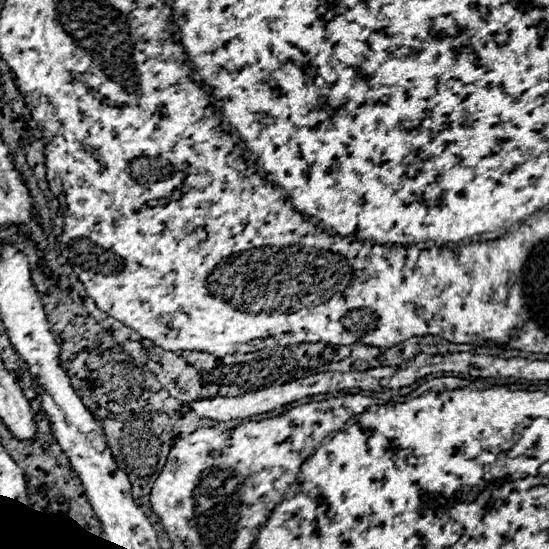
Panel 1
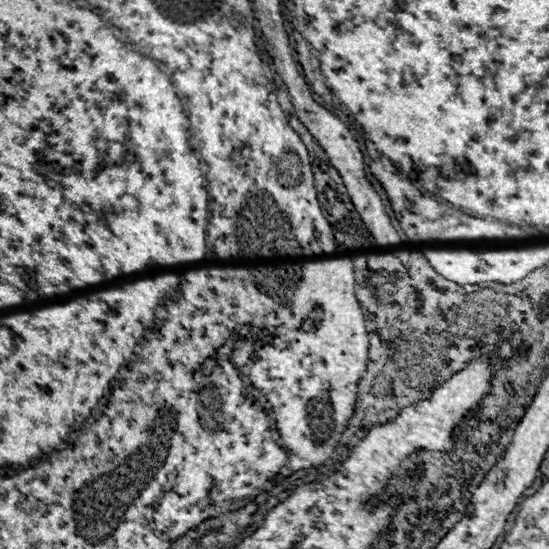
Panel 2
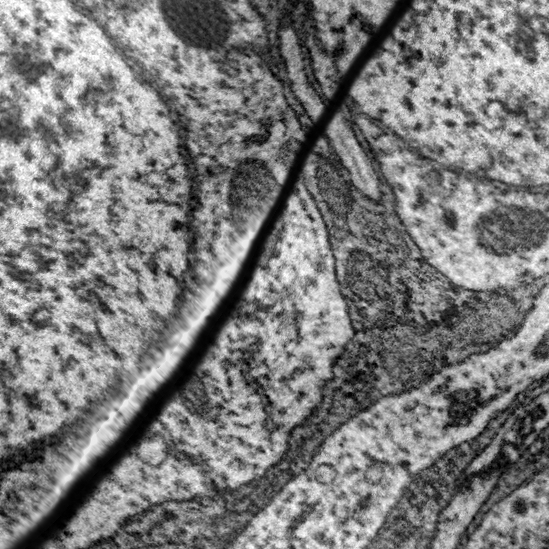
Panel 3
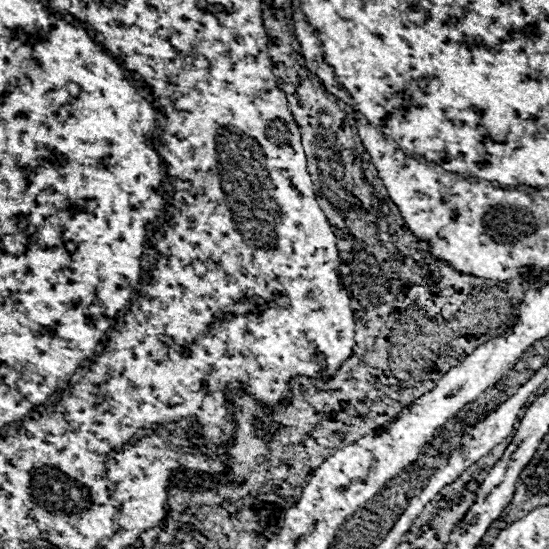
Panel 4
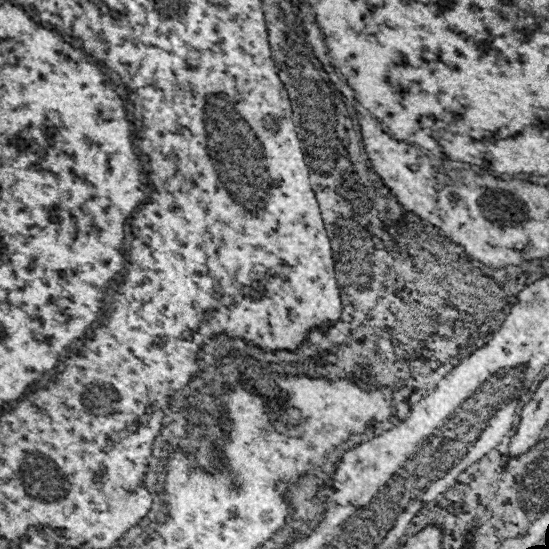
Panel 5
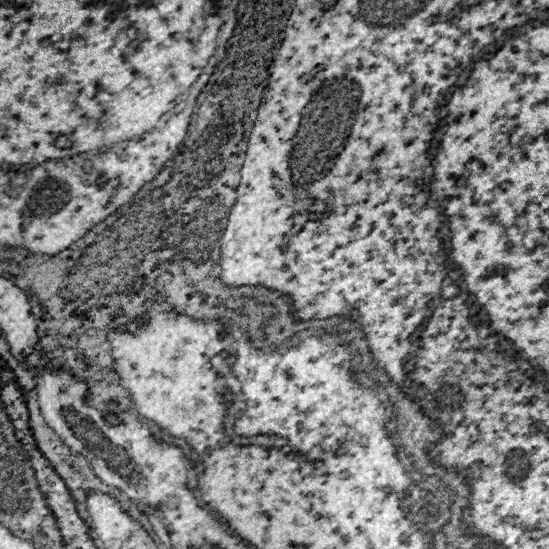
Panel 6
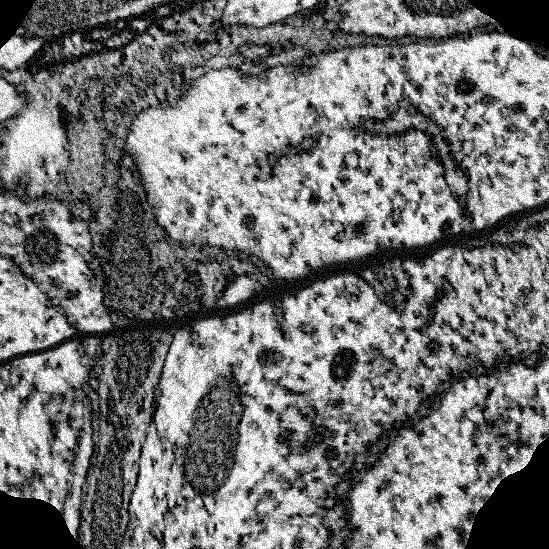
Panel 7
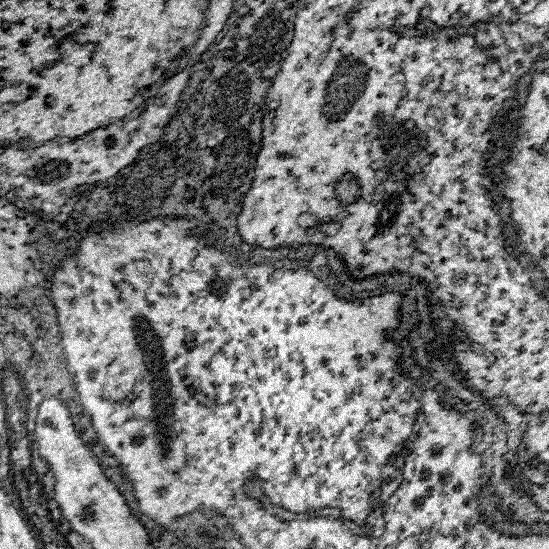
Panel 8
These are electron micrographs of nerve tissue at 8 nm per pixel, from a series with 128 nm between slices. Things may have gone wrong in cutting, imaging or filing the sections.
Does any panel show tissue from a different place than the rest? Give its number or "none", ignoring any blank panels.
none

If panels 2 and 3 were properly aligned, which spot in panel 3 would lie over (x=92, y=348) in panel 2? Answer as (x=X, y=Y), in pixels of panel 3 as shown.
(x=96, y=375)

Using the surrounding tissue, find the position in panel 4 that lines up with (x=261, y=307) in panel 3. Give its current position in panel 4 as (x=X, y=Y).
(x=278, y=325)

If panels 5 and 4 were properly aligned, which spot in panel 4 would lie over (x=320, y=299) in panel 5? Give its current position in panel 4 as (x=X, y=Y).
(x=320, y=299)

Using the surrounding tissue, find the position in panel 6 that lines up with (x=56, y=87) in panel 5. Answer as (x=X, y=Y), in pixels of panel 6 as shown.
(x=492, y=87)

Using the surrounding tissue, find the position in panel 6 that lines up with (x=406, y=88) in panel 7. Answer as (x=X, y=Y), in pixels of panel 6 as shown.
(x=270, y=509)

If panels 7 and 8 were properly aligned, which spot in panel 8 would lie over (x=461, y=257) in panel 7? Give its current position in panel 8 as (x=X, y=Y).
(x=432, y=377)

